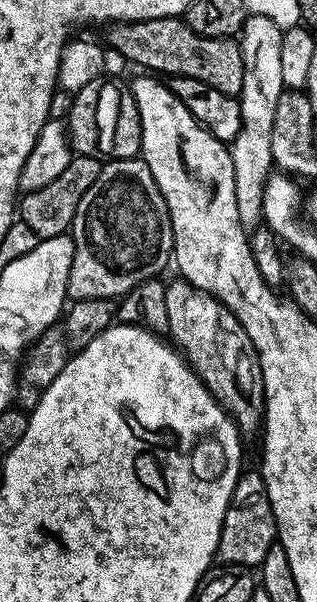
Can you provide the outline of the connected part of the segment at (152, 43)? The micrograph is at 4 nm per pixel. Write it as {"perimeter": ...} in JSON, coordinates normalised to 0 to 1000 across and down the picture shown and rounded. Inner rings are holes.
{"perimeter":[[[571,28],[483,30],[451,37],[363,37],[344,45],[344,81],[426,103],[464,110],[464,118],[498,126],[593,126],[669,140],[681,153],[754,158],[770,140],[770,93],[763,78],[738,63],[659,63],[593,47]],[[489,116],[489,118],[486,118]],[[524,123],[524,125],[511,125]]]}

